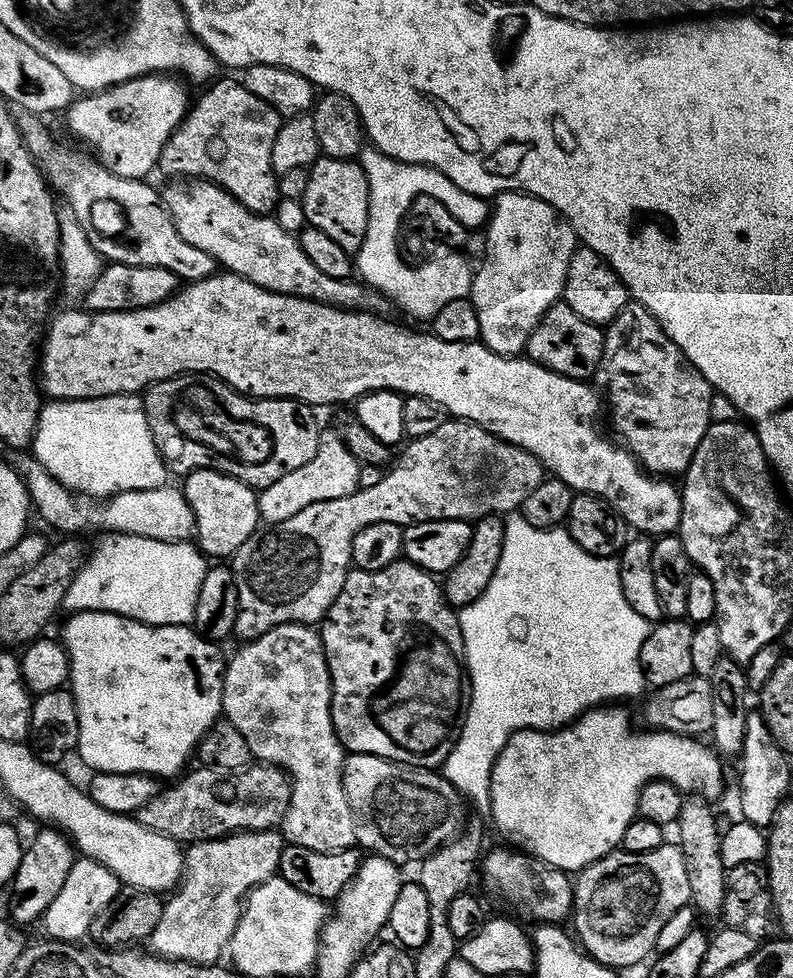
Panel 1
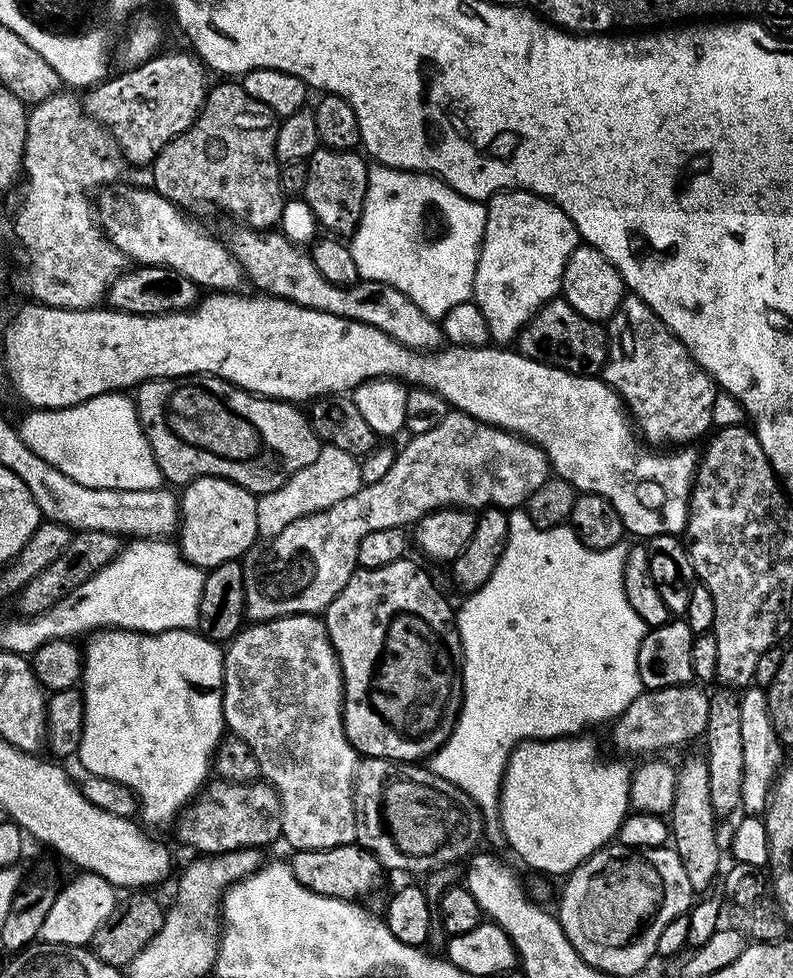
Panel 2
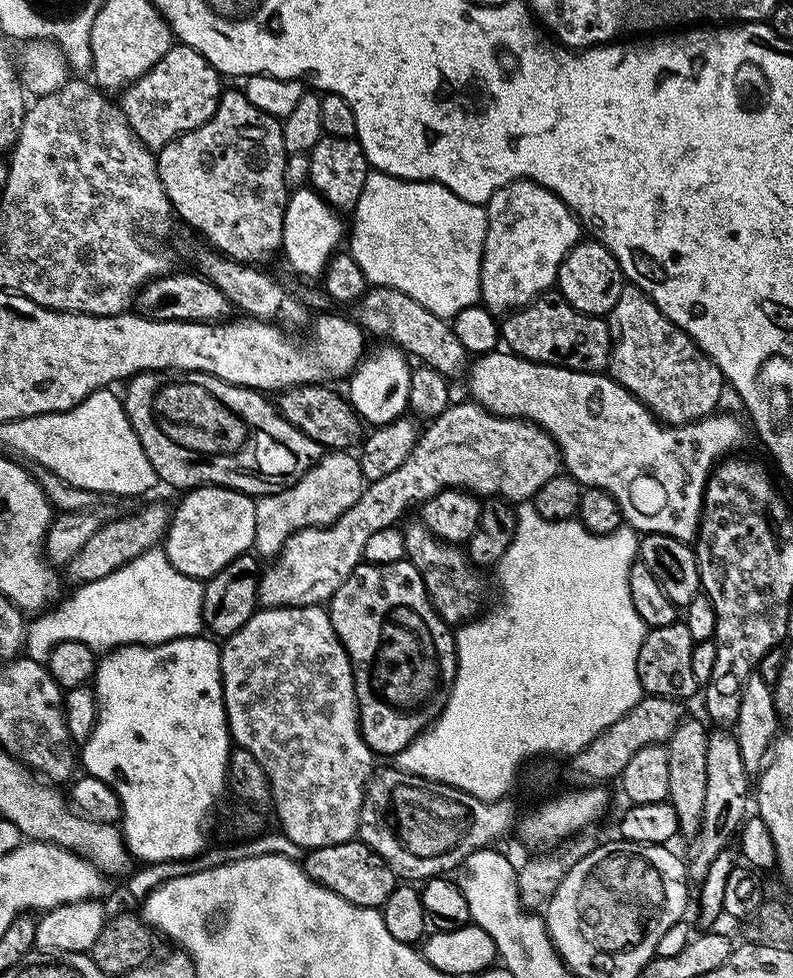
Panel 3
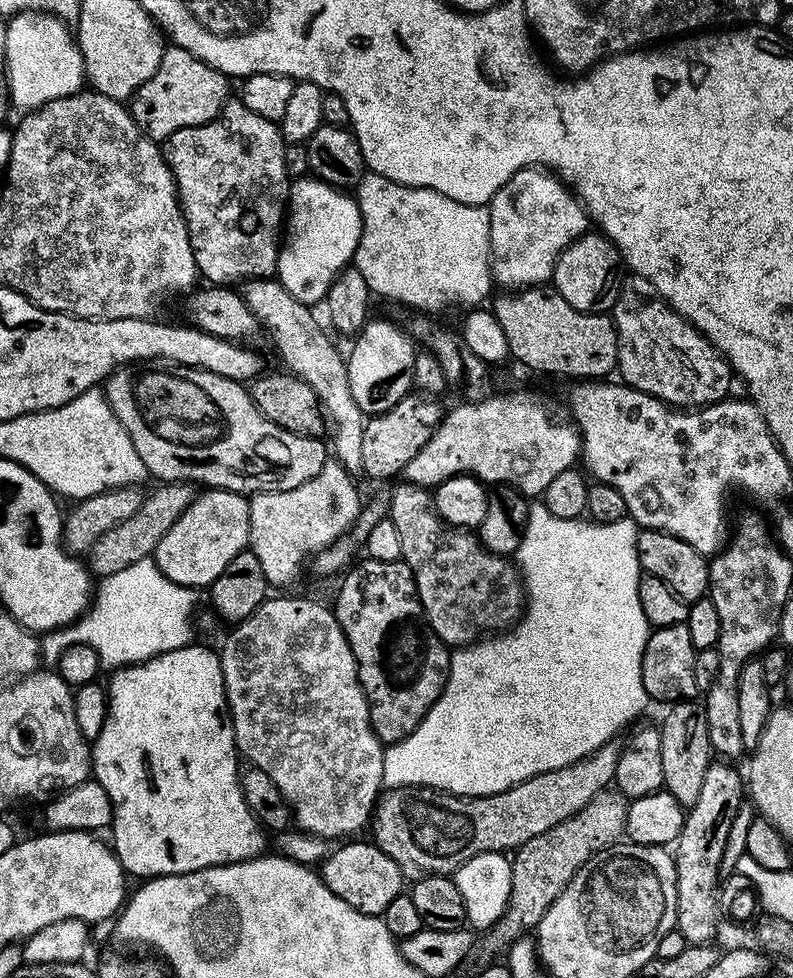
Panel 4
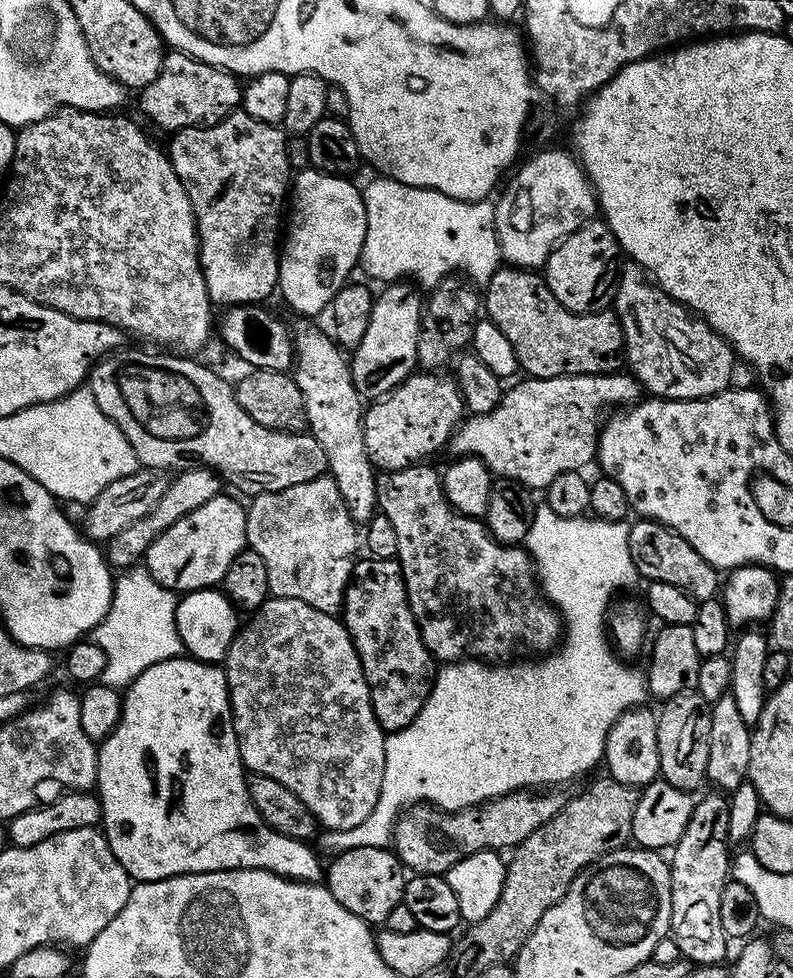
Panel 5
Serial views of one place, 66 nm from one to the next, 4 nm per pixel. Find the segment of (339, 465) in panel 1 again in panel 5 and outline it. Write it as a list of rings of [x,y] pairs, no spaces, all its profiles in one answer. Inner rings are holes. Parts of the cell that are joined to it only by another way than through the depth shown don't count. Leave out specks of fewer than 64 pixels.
[[[325,474],[314,478],[310,482],[298,482],[298,486],[290,486],[286,490],[263,492],[251,497],[250,503],[246,508],[248,513],[246,518],[247,547],[255,550],[262,557],[262,562],[266,562],[266,582],[268,583],[269,593],[272,596],[281,596],[282,598],[298,598],[298,602],[307,602],[309,606],[314,606],[314,610],[322,610],[333,614],[339,613],[344,607],[344,591],[348,589],[348,580],[352,576],[352,566],[358,556],[358,553],[356,553],[356,544],[358,548],[358,526],[352,519],[351,514],[346,510],[346,502],[342,502],[342,494],[338,491],[338,482],[334,482],[332,476]]]

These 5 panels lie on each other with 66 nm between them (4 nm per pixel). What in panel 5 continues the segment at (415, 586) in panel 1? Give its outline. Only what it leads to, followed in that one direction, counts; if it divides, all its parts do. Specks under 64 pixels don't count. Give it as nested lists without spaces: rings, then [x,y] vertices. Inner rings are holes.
[[[360,558],[353,563],[348,589],[344,591],[342,623],[354,642],[366,682],[372,687],[372,705],[380,727],[391,734],[410,726],[432,693],[438,664],[422,642],[408,605],[399,560]]]

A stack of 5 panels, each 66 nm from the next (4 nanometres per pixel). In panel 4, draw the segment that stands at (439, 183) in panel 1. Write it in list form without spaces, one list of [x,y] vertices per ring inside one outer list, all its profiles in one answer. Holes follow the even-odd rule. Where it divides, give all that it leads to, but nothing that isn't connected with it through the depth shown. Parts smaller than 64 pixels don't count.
[[[373,172],[361,176],[360,183],[355,185],[354,195],[362,218],[362,234],[356,247],[354,267],[362,270],[366,286],[370,286],[377,297],[385,296],[388,300],[409,304],[420,314],[437,314],[451,304],[483,305],[493,295],[487,207],[454,202],[454,198],[446,198],[446,194],[438,194],[429,188],[402,186]]]

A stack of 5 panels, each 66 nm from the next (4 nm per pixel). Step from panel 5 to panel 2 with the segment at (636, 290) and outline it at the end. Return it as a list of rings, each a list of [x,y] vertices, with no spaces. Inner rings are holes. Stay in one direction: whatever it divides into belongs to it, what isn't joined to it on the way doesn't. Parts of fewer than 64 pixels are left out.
[[[628,294],[617,306],[616,313],[607,321],[606,331],[608,357],[604,363],[602,379],[623,400],[637,433],[652,446],[688,446],[696,442],[692,440],[698,439],[700,435],[703,437],[712,424],[718,385],[689,354],[684,343],[660,321],[658,314],[654,314],[654,310],[650,310],[650,306],[642,302],[642,298]]]

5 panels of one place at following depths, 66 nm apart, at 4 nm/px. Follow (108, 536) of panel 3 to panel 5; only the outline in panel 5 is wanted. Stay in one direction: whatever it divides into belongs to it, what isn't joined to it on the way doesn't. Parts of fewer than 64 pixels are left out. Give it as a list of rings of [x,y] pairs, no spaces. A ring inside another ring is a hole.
[[[188,468],[185,472],[175,473],[168,481],[166,494],[162,494],[162,498],[158,498],[158,506],[154,506],[154,510],[150,510],[150,514],[146,514],[146,518],[138,518],[138,522],[126,526],[126,530],[114,534],[114,538],[110,538],[106,542],[106,559],[109,565],[116,570],[127,570],[139,565],[143,561],[144,555],[150,550],[154,538],[158,538],[158,534],[170,530],[170,526],[174,526],[174,522],[178,522],[178,518],[186,518],[186,514],[198,510],[198,506],[206,506],[206,502],[210,502],[210,498],[221,495],[221,492],[220,475],[210,468]]]

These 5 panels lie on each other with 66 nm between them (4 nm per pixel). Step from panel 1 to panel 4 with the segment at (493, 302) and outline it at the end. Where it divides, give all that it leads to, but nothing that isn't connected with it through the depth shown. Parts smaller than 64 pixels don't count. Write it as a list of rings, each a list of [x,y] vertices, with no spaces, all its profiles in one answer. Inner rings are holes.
[[[539,166],[518,170],[487,205],[492,279],[501,289],[544,286],[551,281],[560,252],[590,228],[588,211],[559,176]]]

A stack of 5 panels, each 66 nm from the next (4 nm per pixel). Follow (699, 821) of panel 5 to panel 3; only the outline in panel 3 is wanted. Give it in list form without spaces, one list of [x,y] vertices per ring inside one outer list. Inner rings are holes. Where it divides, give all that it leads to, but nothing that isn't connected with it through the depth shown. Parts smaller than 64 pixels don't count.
[[[714,728],[708,732],[706,752],[706,791],[703,822],[695,833],[696,843],[692,853],[686,856],[689,877],[700,882],[710,868],[715,856],[729,847],[728,839],[737,835],[750,808],[750,776],[745,770],[739,753],[735,733],[726,728]]]

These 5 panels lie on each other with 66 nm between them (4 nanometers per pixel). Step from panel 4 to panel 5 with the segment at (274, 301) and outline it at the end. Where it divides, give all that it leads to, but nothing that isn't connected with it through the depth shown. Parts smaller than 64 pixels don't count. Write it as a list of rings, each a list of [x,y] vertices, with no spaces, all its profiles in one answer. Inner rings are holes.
[[[300,322],[292,332],[292,350],[294,353],[294,375],[296,385],[304,399],[304,419],[310,436],[322,446],[324,457],[328,463],[327,475],[338,482],[338,491],[342,494],[342,502],[346,502],[346,510],[351,514],[357,525],[367,525],[373,516],[377,515],[376,478],[377,469],[373,468],[366,454],[364,441],[364,410],[365,401],[358,394],[352,377],[352,366],[345,349],[341,348],[327,331],[315,328],[315,323]]]

